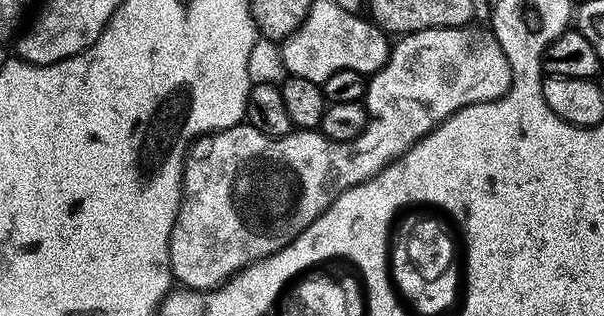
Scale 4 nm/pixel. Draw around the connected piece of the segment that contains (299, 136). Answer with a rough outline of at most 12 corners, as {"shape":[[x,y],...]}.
{"shape":[[472,23],[407,33],[368,78],[365,130],[242,123],[185,155],[178,286],[290,245],[468,105],[509,89]]}

